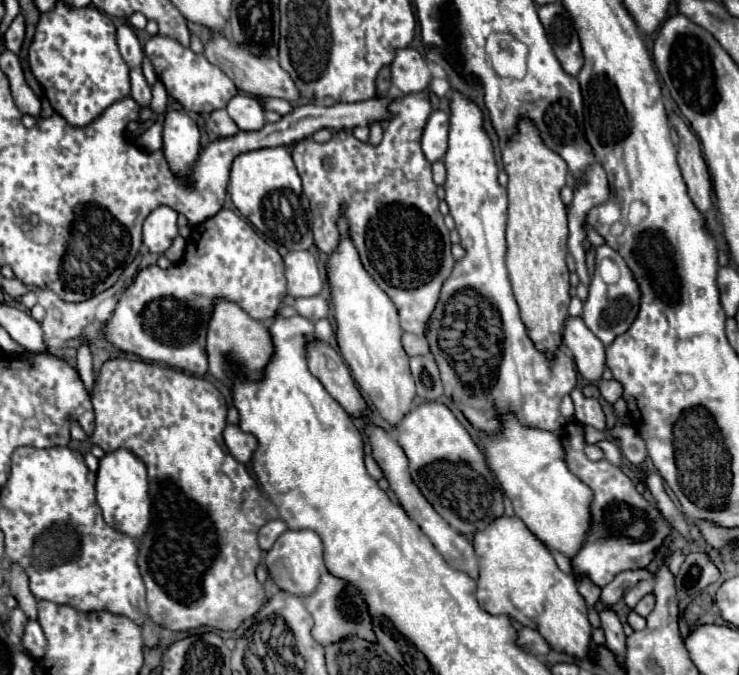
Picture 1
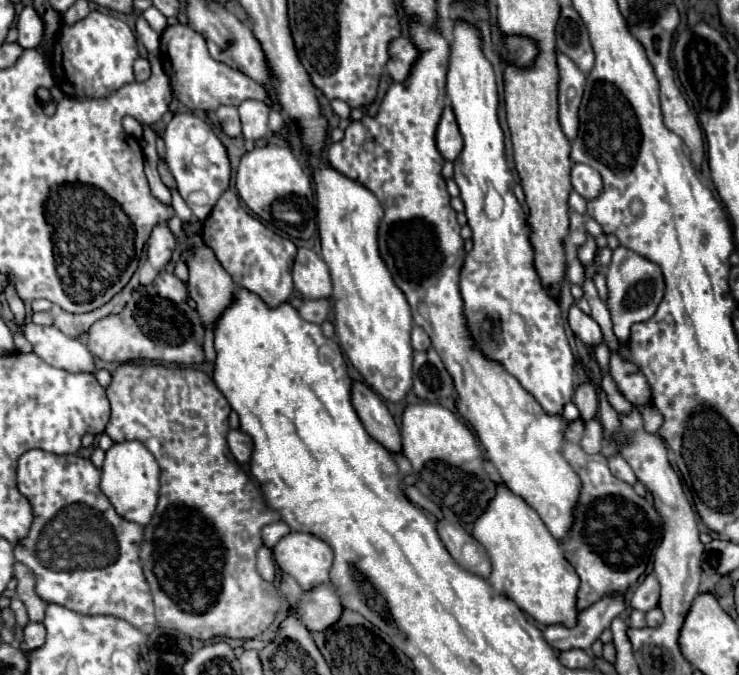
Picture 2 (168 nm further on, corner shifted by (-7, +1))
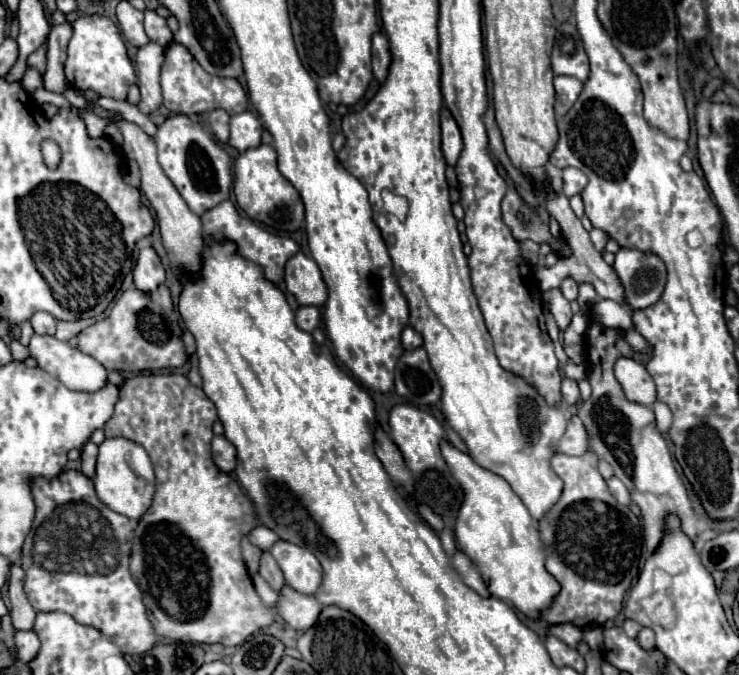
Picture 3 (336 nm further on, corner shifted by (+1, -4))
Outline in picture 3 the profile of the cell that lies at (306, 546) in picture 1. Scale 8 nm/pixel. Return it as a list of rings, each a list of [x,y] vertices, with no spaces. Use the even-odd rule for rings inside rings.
[[[278,540],[276,546],[270,548],[270,554],[282,568],[286,584],[290,588],[294,588],[300,594],[314,594],[318,590],[322,566],[310,550],[286,540]]]

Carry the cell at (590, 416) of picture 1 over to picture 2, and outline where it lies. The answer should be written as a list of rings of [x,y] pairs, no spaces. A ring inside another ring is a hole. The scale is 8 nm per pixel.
[[[592,383],[578,385],[572,401],[578,407],[578,411],[580,411],[580,415],[582,415],[584,421],[592,419],[598,413],[598,395],[596,395],[596,389],[594,389]]]

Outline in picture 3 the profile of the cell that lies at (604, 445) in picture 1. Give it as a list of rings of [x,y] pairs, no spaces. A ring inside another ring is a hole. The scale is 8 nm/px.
[[[612,476],[612,478],[608,478],[608,480],[606,480],[606,484],[608,484],[608,488],[610,488],[612,496],[614,496],[620,504],[624,504],[624,506],[628,506],[628,504],[630,504],[630,494],[628,494],[628,488],[620,482],[620,478]]]

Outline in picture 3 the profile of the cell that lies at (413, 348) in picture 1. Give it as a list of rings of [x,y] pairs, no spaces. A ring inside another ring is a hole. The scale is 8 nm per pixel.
[[[412,326],[404,328],[404,332],[402,332],[402,346],[404,346],[404,350],[416,350],[416,348],[422,346],[422,338]]]

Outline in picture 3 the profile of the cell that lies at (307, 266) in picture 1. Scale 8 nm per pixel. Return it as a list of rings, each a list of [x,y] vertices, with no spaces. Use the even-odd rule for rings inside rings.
[[[302,252],[294,254],[286,262],[284,284],[302,306],[324,306],[328,298],[328,290],[316,262]]]

